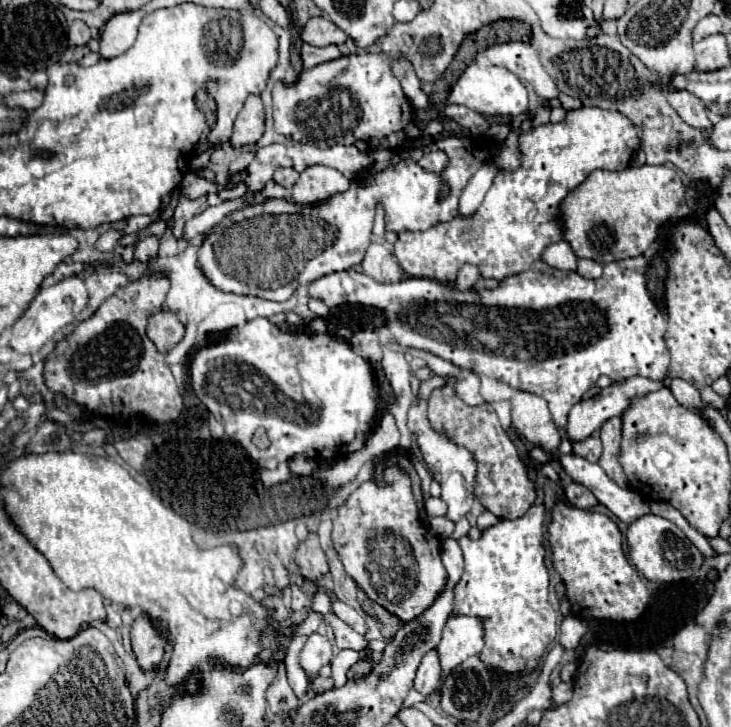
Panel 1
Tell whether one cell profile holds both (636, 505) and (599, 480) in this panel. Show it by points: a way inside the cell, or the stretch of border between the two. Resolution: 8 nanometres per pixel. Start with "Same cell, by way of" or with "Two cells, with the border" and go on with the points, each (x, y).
Same cell, by way of (636, 500), (626, 495)

